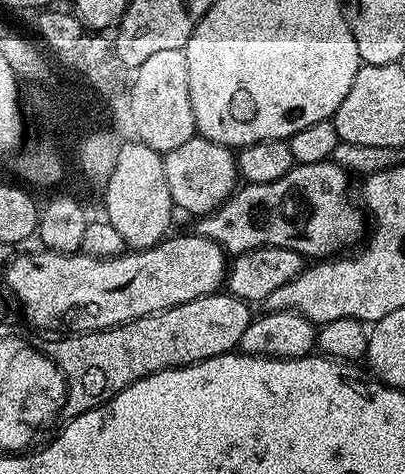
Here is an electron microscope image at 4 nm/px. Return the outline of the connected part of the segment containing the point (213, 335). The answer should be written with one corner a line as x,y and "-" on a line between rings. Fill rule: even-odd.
217,291
190,299
190,303
171,305
161,313
151,313
127,321
125,325
115,325
112,329
61,336
61,341
50,346
50,352
56,373
66,375
68,421
106,403
127,385
146,375
186,367
233,352
239,346
246,327
254,320
254,313
248,309
251,309
249,302
241,297

